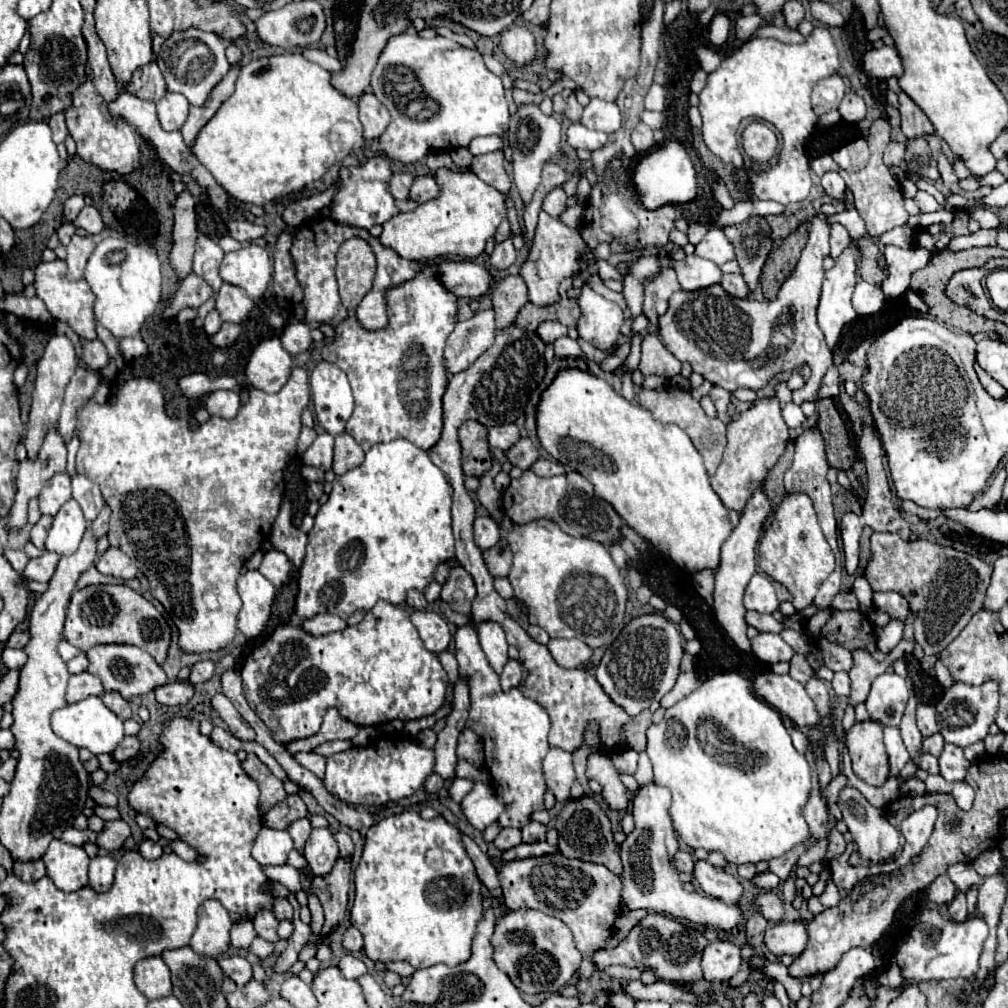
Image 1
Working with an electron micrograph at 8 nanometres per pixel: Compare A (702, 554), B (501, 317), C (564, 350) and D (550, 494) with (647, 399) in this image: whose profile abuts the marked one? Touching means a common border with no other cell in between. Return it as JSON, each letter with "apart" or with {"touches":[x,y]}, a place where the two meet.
{"A":{"touches":[682,429]},"B":"apart","C":"apart","D":"apart"}

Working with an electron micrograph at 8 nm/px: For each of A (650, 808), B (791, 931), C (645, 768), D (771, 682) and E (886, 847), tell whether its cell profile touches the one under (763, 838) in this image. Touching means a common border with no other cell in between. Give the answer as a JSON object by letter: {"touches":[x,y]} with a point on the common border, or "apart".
{"A":{"touches":[668,809]},"B":"apart","C":{"touches":[651,763]},"D":{"touches":[765,701]},"E":"apart"}

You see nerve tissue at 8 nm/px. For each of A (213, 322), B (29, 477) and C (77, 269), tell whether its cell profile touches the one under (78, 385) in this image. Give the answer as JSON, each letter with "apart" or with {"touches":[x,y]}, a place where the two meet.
{"A":"apart","B":{"touches":[61,435]},"C":"apart"}

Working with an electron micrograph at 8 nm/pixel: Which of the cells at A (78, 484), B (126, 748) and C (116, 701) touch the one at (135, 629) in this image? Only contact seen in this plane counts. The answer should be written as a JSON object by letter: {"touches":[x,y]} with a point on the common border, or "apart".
{"A":"apart","B":"apart","C":"apart"}

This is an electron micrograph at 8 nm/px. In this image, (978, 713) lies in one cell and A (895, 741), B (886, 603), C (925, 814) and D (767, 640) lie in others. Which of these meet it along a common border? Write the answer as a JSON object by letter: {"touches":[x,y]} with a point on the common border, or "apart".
{"A":"apart","B":"apart","C":"apart","D":"apart"}

